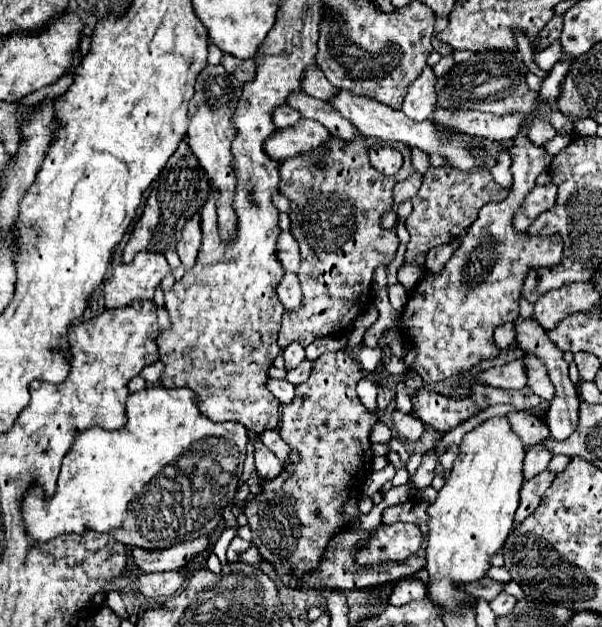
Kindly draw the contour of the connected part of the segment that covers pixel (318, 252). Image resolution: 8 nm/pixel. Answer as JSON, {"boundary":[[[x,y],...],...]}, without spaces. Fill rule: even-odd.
{"boundary":[[[360,136],[352,142],[330,138],[308,156],[282,160],[278,170],[278,190],[290,200],[290,230],[300,246],[298,280],[302,288],[302,304],[296,312],[284,312],[282,316],[278,346],[286,348],[292,342],[300,342],[306,348],[320,336],[348,332],[360,310],[370,302],[374,268],[390,264],[400,246],[396,228],[380,228],[380,216],[394,206],[394,184],[410,178],[414,168],[406,144],[374,142]],[[372,144],[390,144],[398,152],[406,152],[396,176],[382,176],[370,164],[368,148]]]}

